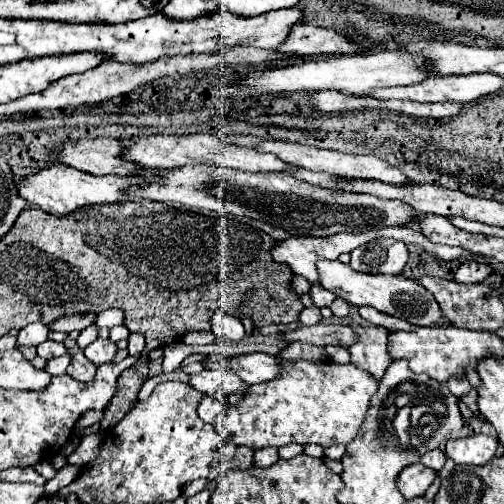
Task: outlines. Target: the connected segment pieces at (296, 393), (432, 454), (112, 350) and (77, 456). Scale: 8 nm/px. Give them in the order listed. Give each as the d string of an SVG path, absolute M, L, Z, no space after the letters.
M281 361L283 371L279 379L251 385L251 391L243 395L243 399L235 405L229 407L223 415L217 417L217 433L235 443L235 445L245 445L249 449L263 449L263 447L281 447L287 443L317 443L321 447L331 447L331 445L349 445L357 435L359 429L367 417L369 409L369 399L377 391L375 379L367 375L367 371L359 371L353 363L349 365L337 365L333 361L323 361L323 363L311 363L311 361L293 361L285 363Z
M439 449L427 451L427 455L423 455L423 459L421 459L421 463L423 463L425 467L431 467L431 469L435 469L435 471L439 471L439 469L445 465L445 461L447 461L447 457L445 457L445 453L439 451Z
M97 339L83 353L89 361L93 361L99 367L99 365L105 365L105 363L113 361L113 357L117 353L117 345L109 339Z
M85 435L77 447L75 453L71 453L67 457L67 465L75 465L75 467L85 467L87 463L91 463L101 449L101 437L99 435Z

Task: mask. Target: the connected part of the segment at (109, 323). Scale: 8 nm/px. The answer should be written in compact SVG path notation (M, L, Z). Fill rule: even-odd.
M107 309L103 311L101 315L97 315L97 321L95 321L99 327L113 327L113 325L121 325L123 323L123 313L119 309Z

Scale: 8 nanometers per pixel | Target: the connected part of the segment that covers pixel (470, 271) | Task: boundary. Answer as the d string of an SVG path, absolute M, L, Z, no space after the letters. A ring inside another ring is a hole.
M467 261L467 263L463 263L463 265L455 271L453 279L455 279L457 283L481 283L481 281L485 281L489 275L491 275L491 267L489 267L489 265L479 263L479 261Z

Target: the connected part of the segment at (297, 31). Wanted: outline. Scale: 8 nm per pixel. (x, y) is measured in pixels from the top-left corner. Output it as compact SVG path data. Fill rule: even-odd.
M295 25L277 51L305 59L317 59L323 55L351 55L361 51L361 45L351 43L341 33L331 29L317 25Z

